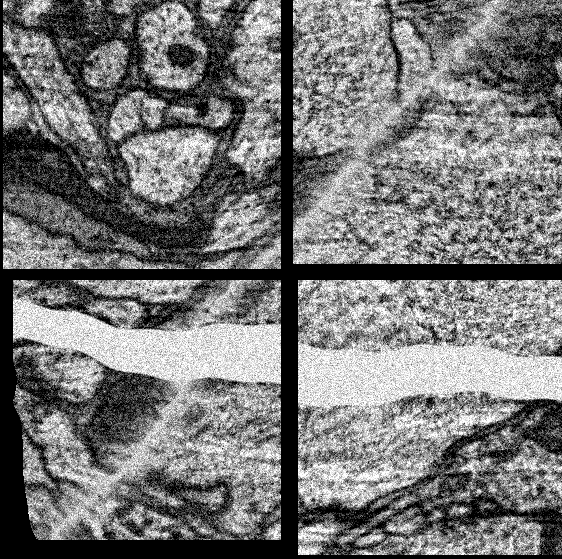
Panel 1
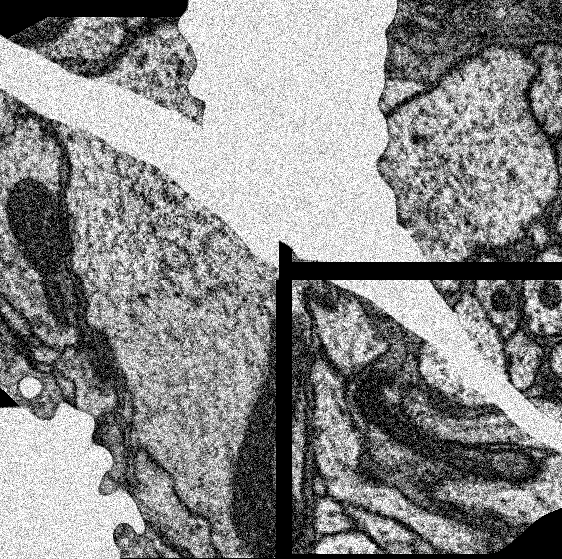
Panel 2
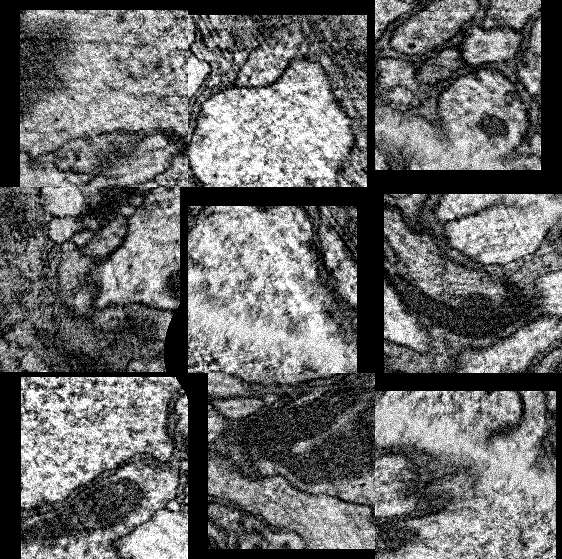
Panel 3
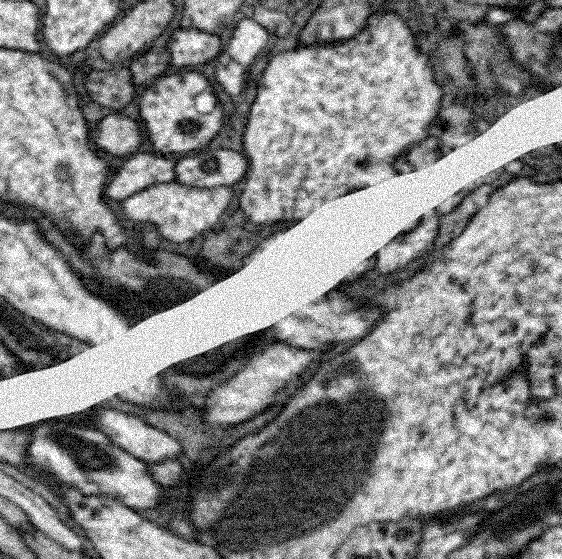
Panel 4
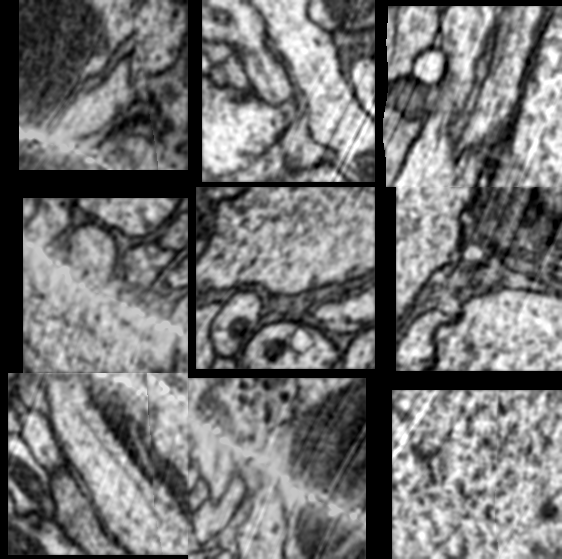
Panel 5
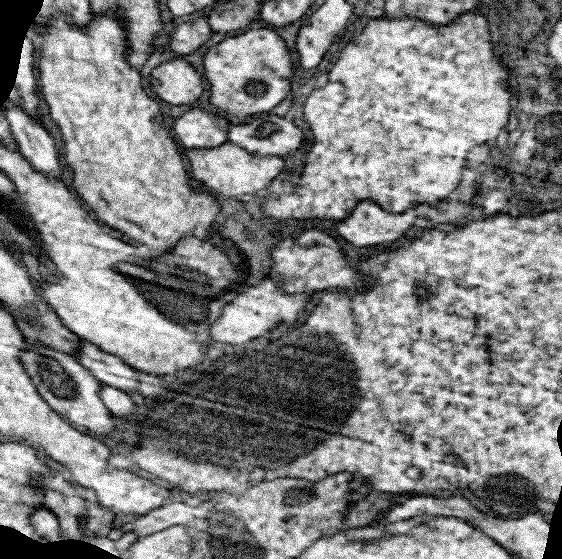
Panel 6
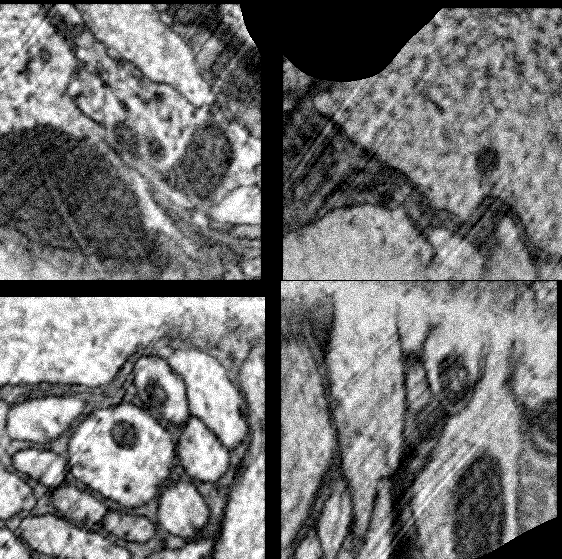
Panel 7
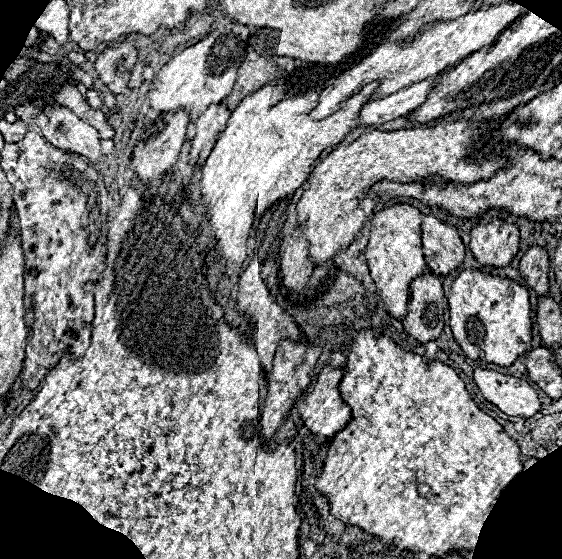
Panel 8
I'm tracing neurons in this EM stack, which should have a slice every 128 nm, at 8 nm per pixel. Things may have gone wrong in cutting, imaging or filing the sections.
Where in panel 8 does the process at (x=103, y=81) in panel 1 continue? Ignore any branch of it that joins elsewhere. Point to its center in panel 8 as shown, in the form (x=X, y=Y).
(x=496, y=242)

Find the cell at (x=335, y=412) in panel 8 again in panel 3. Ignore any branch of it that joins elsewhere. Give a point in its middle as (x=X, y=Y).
(x=517, y=450)

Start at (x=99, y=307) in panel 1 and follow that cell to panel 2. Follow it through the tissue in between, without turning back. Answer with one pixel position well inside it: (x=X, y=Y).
(x=329, y=520)

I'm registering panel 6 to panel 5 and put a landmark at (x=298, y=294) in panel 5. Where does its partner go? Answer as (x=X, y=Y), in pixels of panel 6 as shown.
(x=308, y=95)

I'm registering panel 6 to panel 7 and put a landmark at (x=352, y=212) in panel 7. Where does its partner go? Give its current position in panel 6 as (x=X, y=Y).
(x=467, y=163)

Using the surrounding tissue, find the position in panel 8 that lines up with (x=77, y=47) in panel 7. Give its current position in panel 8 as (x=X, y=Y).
(x=47, y=360)

